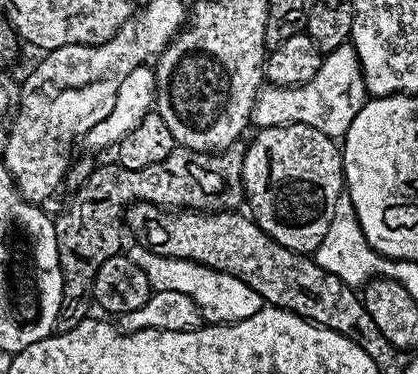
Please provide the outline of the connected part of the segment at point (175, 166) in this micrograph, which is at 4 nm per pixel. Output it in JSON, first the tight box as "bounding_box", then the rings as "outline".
{"bounding_box":[55,144,245,330],"outline":[[[241,144],[220,152],[174,145],[167,160],[159,160],[159,164],[151,164],[142,170],[123,168],[119,164],[98,165],[83,186],[72,191],[69,207],[55,218],[57,251],[63,272],[57,330],[75,328],[90,313],[87,299],[93,289],[96,272],[105,260],[110,260],[122,249],[121,230],[123,234],[123,219],[128,207],[134,202],[150,202],[167,210],[236,211],[240,207],[237,205],[245,202],[244,156],[245,146]]]}

